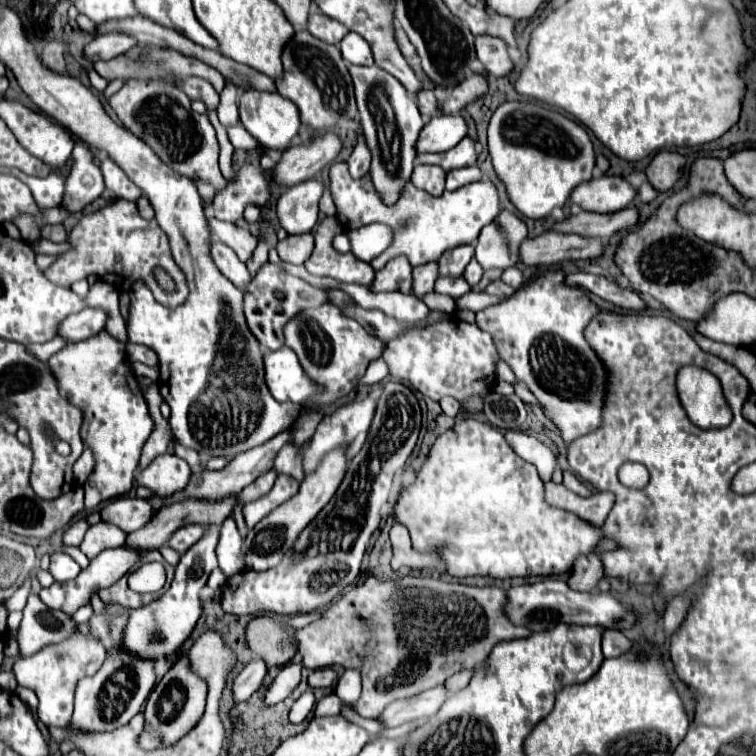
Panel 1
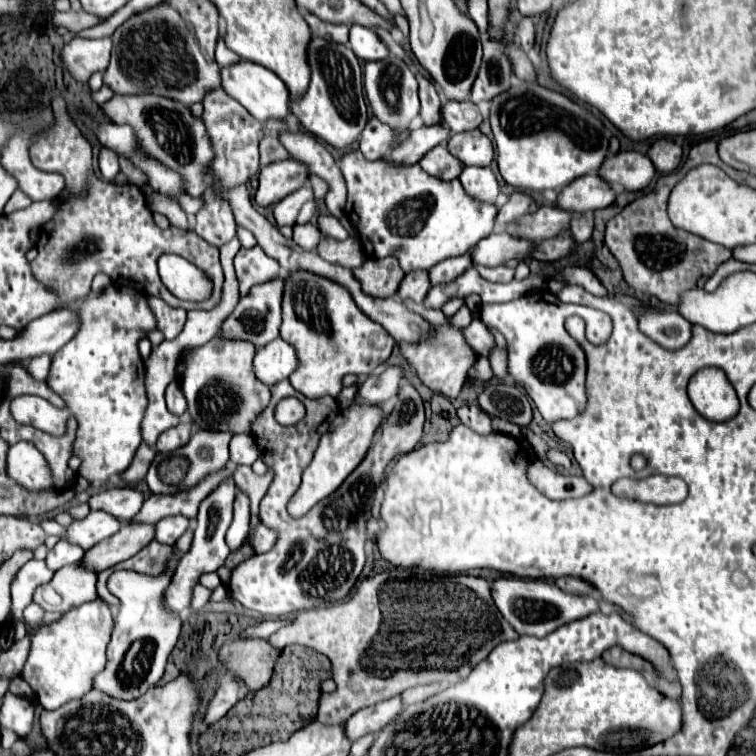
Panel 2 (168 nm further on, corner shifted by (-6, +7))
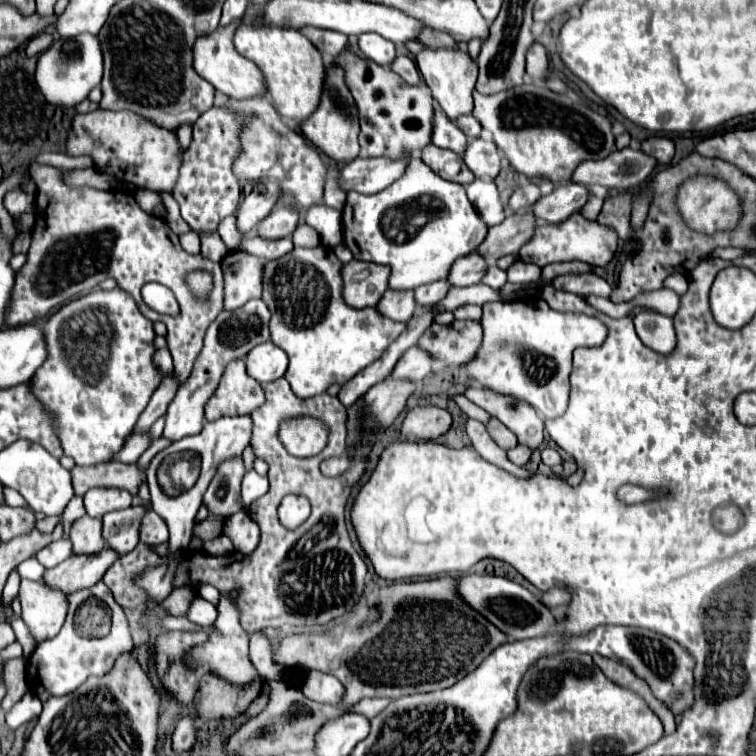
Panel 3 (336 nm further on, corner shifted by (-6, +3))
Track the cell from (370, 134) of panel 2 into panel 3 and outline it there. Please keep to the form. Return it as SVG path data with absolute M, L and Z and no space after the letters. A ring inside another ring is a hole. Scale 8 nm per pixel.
M352 51L336 57L338 65L346 69L346 85L354 93L360 119L360 147L366 157L402 157L402 153L418 153L430 143L434 99L432 93L418 85L406 85L390 67L354 55Z

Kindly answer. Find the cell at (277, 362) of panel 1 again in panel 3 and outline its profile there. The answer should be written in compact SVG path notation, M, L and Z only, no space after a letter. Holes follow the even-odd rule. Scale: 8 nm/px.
M266 341L266 343L258 345L258 347L254 347L246 355L248 375L254 377L262 385L284 377L286 369L288 369L286 353L280 347L276 347L272 341Z

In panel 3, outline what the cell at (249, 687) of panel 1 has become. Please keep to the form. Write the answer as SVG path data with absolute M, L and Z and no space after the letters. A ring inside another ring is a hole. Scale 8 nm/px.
M192 715L180 717L180 721L176 723L176 729L172 733L172 749L176 753L188 751L196 741L196 731L198 731L198 723L194 721Z

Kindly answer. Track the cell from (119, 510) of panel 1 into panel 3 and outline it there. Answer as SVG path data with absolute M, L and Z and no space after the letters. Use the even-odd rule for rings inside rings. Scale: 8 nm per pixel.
M94 487L84 495L84 505L90 517L102 517L110 511L128 509L132 505L132 495L124 489Z

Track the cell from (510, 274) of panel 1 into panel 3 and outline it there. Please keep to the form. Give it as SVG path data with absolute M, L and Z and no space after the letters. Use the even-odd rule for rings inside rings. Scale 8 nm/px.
M490 265L490 267L486 269L486 275L482 277L482 283L490 285L492 289L500 289L500 287L506 283L506 271L502 271L502 269L496 267L496 265Z

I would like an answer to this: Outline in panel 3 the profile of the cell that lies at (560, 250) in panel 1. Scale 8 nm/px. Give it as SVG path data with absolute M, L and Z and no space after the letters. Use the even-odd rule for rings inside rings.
M470 253L468 257L460 257L454 261L446 281L450 281L452 287L468 287L480 283L480 279L486 273L486 261L478 253Z

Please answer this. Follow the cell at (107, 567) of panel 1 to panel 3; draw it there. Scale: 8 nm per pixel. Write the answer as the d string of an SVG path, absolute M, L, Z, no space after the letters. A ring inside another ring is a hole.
M22 579L18 597L22 603L22 621L28 625L34 641L52 639L66 619L66 593L38 581Z

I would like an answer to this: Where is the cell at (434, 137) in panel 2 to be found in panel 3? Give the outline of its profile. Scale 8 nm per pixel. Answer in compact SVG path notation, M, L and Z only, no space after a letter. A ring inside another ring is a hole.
M376 157L376 159L354 159L340 167L338 173L338 185L342 189L358 191L358 193L378 193L392 185L406 169L408 159L392 161L386 157Z

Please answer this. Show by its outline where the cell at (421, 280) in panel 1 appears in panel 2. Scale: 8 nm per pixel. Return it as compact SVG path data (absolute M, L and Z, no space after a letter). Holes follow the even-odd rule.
M414 271L414 273L408 273L398 289L398 297L410 297L412 301L416 303L422 303L426 299L426 293L430 289L430 277L428 277L428 271Z

